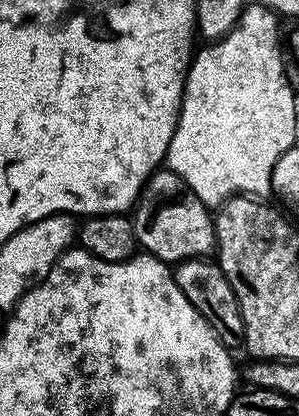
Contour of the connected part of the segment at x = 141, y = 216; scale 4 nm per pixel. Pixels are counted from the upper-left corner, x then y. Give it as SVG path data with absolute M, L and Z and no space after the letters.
M158 169L145 183L137 206L131 212L138 244L148 254L176 265L186 259L200 259L214 254L217 238L213 215L205 202L179 177L176 170Z

